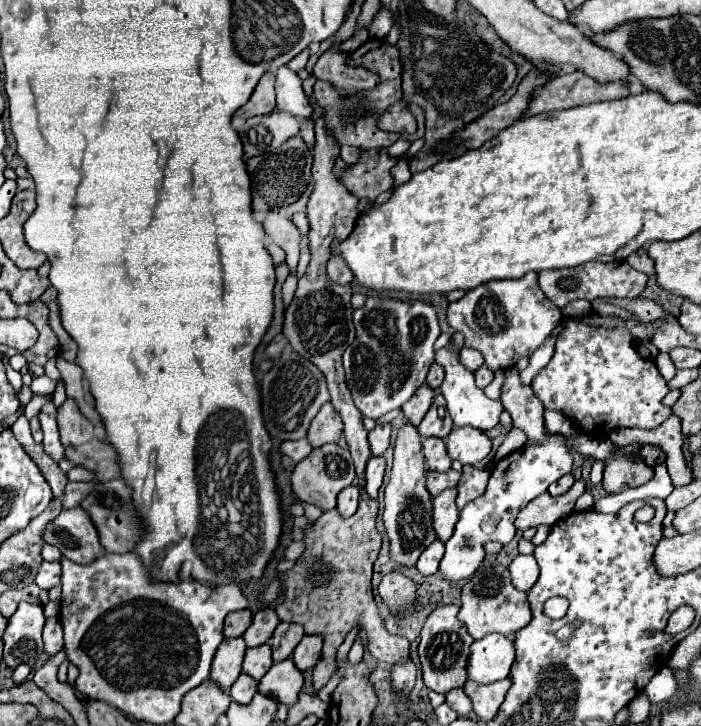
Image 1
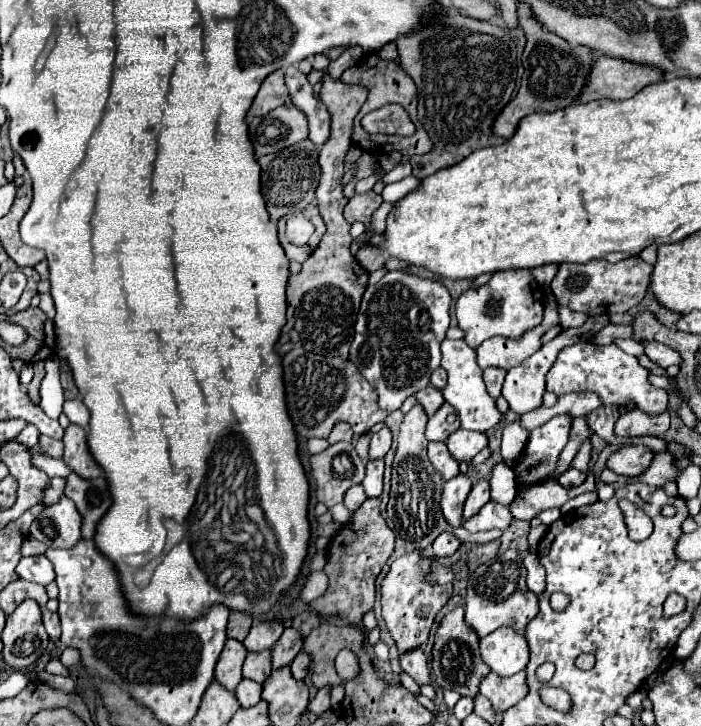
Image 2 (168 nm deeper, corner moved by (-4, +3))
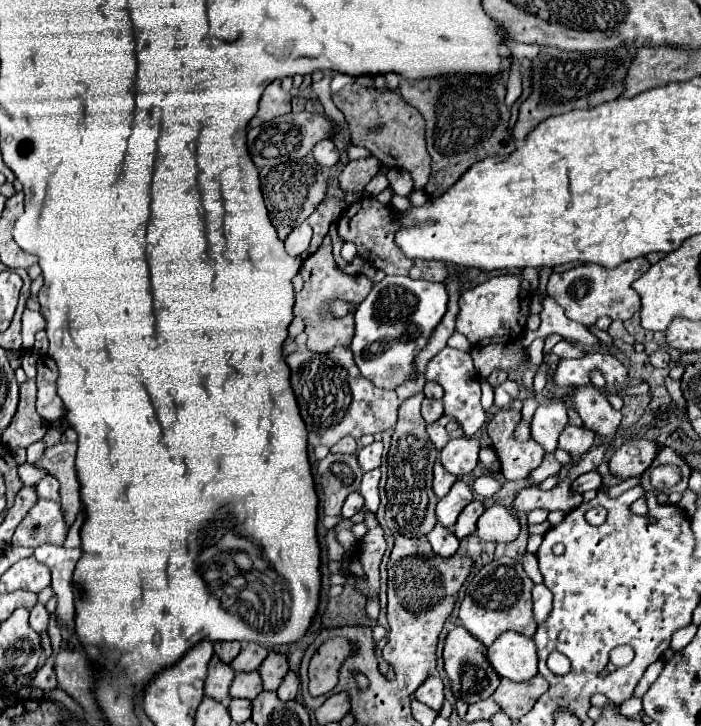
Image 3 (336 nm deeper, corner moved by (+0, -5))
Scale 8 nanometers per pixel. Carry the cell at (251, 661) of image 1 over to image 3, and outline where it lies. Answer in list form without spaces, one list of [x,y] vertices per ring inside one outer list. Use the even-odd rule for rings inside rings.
[[[248,671],[248,673],[238,673],[234,677],[234,683],[230,687],[230,697],[242,697],[242,699],[256,699],[258,693],[262,693],[262,681],[258,671]]]

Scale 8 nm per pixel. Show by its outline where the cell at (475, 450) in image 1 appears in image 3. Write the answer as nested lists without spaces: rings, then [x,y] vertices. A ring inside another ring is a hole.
[[[468,437],[452,439],[440,451],[440,461],[448,473],[454,473],[460,477],[464,473],[470,473],[476,467],[478,451],[480,451],[478,439],[468,439]]]

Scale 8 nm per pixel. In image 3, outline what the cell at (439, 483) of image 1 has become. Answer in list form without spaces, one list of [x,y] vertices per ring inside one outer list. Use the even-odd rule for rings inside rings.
[[[492,447],[482,448],[479,452],[479,462],[487,469],[491,471],[491,474],[495,474],[500,471],[500,462]]]

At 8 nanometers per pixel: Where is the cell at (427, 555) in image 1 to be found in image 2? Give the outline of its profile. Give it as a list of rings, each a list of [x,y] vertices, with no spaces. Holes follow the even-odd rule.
[[[444,531],[434,539],[432,553],[434,553],[434,557],[450,557],[458,547],[460,547],[460,539],[454,533]]]

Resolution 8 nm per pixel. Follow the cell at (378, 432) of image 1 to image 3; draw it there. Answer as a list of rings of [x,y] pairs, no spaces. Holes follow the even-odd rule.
[[[374,441],[372,445],[364,447],[360,453],[358,453],[358,463],[364,471],[372,471],[376,467],[380,467],[380,457],[382,457],[382,443],[380,441]]]

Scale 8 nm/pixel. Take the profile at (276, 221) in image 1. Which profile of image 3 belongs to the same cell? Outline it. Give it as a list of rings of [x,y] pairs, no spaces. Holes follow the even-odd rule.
[[[302,223],[298,225],[296,229],[290,231],[290,235],[286,237],[284,245],[286,245],[286,253],[288,255],[302,255],[306,249],[308,249],[308,243],[310,243],[310,237],[312,237],[312,229],[308,223]]]

